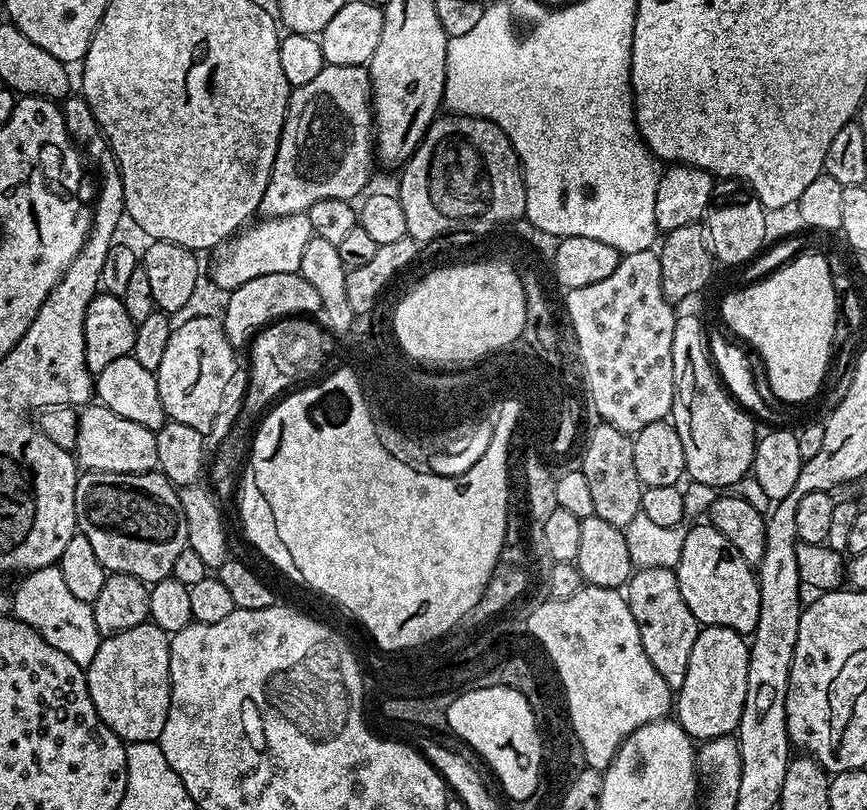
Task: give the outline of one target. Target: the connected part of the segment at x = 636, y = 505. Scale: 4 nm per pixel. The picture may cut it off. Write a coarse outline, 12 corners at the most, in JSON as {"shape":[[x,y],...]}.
{"shape":[[603,422],[578,470],[593,516],[624,528],[640,513],[633,437]]}

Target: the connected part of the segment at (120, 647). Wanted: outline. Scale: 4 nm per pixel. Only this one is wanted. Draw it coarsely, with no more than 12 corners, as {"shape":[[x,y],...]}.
{"shape":[[145,622],[101,639],[94,710],[125,742],[159,741],[169,633]]}

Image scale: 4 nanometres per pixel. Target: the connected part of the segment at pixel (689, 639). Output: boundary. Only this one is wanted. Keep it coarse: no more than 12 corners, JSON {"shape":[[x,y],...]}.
{"shape":[[671,568],[633,571],[626,599],[666,686],[686,682],[701,625]]}

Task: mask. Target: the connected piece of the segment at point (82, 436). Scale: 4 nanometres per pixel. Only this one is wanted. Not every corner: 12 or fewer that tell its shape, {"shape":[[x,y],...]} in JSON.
{"shape":[[92,402],[74,455],[89,472],[157,467],[153,429]]}

